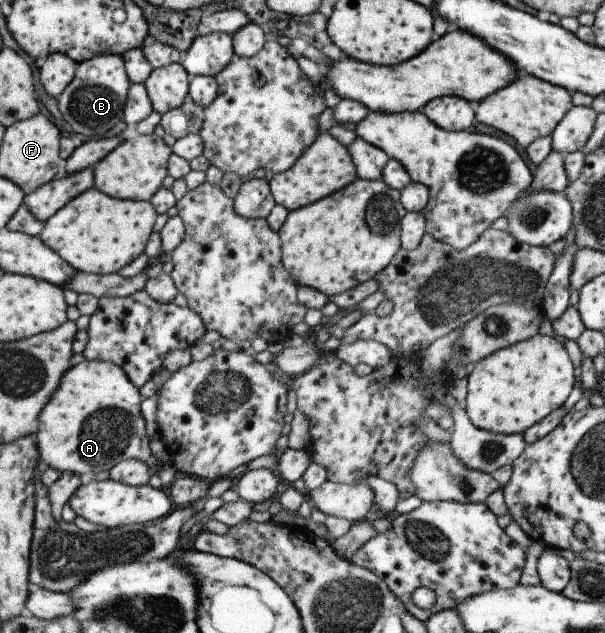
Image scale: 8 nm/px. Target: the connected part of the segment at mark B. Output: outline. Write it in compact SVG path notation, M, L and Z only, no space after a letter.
M101 53L76 63L73 79L56 97L60 117L71 127L73 133L80 133L89 139L99 139L122 120L130 83L120 55Z

